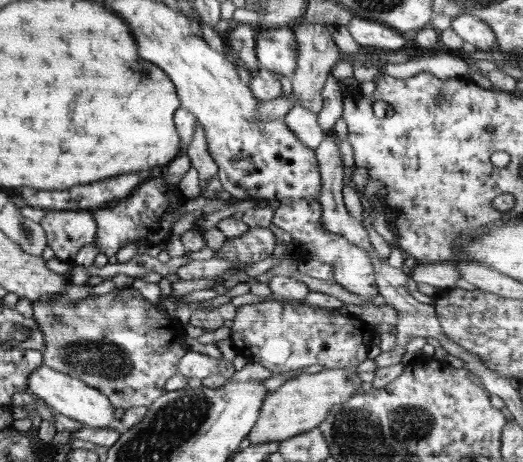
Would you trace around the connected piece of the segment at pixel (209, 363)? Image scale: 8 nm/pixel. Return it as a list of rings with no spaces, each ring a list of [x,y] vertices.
[[[195,350],[187,351],[178,365],[178,373],[186,378],[200,378],[200,380],[211,374],[223,374],[224,378],[230,380],[235,372],[234,364],[230,360],[216,359]]]

